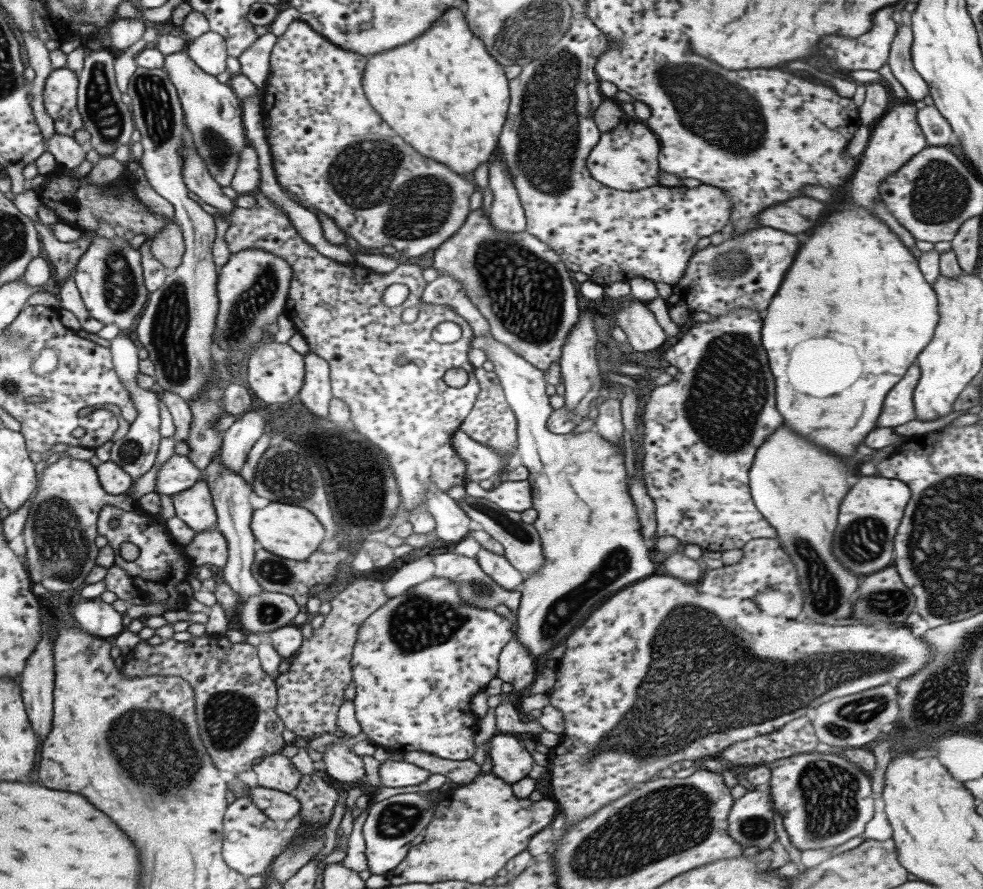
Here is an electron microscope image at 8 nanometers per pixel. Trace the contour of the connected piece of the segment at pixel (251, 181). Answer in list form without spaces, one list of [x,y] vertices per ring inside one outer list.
[[[243,146],[230,187],[238,195],[243,195],[245,192],[254,192],[257,190],[259,179],[256,152],[253,147]]]

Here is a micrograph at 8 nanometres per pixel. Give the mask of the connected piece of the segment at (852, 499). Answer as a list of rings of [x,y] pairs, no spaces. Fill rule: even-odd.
[[[876,474],[859,476],[840,502],[837,524],[831,540],[831,554],[849,572],[868,575],[891,564],[893,550],[891,540],[901,520],[910,497],[908,486],[895,478],[883,478]]]

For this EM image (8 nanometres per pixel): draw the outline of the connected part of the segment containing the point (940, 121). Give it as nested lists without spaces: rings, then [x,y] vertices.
[[[934,105],[916,110],[916,121],[929,146],[947,146],[952,130]]]

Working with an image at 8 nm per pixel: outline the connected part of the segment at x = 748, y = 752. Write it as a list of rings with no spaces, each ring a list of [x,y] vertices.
[[[802,715],[801,718],[795,718],[795,720],[787,722],[781,728],[773,730],[771,734],[763,734],[763,736],[757,736],[757,738],[751,738],[751,740],[745,740],[745,742],[733,743],[733,745],[723,749],[716,758],[724,758],[729,762],[729,766],[733,766],[733,768],[739,766],[752,768],[768,764],[779,758],[787,758],[799,753],[814,752],[813,748],[816,746],[817,738],[813,734],[813,727],[809,724],[809,719]]]

